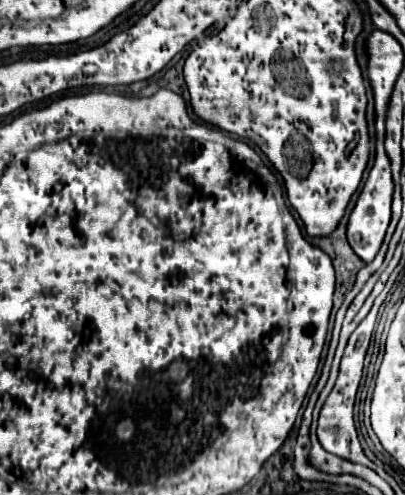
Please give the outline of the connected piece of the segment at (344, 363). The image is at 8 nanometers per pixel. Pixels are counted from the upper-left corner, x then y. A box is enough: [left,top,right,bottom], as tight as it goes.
[317,297,381,469]

